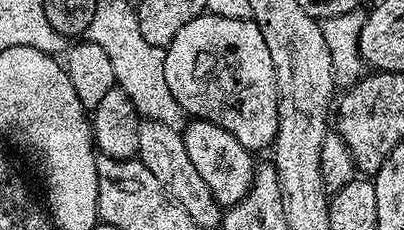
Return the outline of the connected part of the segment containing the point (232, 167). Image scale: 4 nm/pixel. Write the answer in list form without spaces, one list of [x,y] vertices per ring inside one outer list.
[[[190,120],[184,126],[183,136],[187,155],[191,155],[191,163],[195,163],[199,179],[211,187],[211,195],[218,204],[228,207],[242,201],[253,182],[255,160],[253,161],[254,154],[251,150],[243,147],[243,143],[239,143],[231,131],[223,131],[223,127],[210,121]]]

